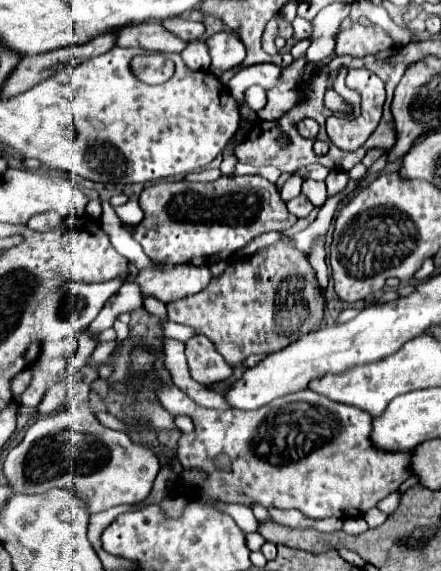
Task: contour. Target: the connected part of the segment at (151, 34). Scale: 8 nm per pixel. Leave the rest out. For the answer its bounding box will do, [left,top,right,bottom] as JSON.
[118,23,186,53]

